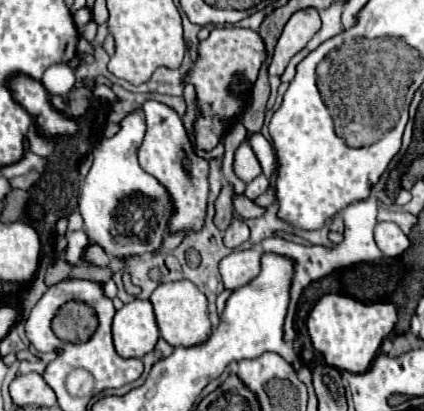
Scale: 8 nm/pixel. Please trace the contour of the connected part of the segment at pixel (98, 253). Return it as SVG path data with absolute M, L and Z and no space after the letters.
M91 246L91 248L87 248L85 258L87 258L91 264L99 264L99 266L105 266L105 264L109 262L107 254L105 254L99 246Z

